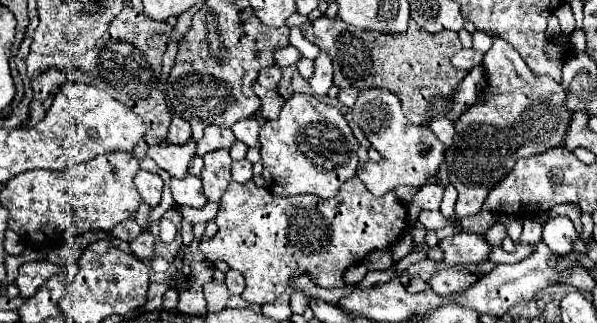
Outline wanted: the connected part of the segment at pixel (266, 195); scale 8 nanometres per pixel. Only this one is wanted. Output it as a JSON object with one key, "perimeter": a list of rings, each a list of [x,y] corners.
{"perimeter":[[[349,178],[341,186],[341,192],[329,200],[323,200],[311,194],[275,196],[267,188],[257,188],[253,180],[245,184],[231,182],[227,192],[221,196],[215,224],[219,226],[217,236],[207,242],[201,242],[199,250],[207,256],[209,262],[223,260],[229,264],[231,270],[241,272],[247,284],[241,298],[257,306],[271,304],[273,300],[277,300],[289,288],[291,280],[297,278],[299,274],[311,276],[311,280],[321,288],[347,286],[343,282],[343,272],[349,266],[357,264],[357,260],[359,262],[365,260],[371,250],[389,248],[409,228],[407,210],[403,204],[399,204],[399,200],[395,198],[395,192],[387,192],[375,198],[359,178]]]}

